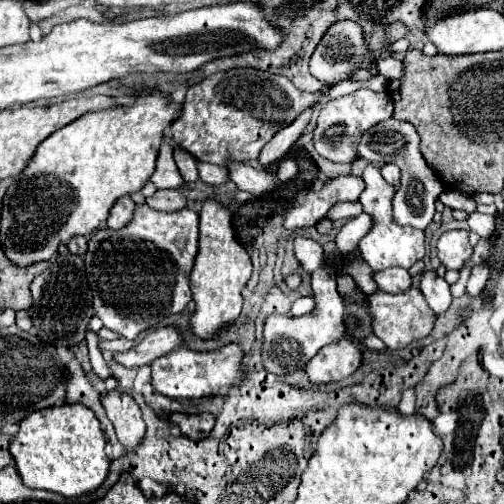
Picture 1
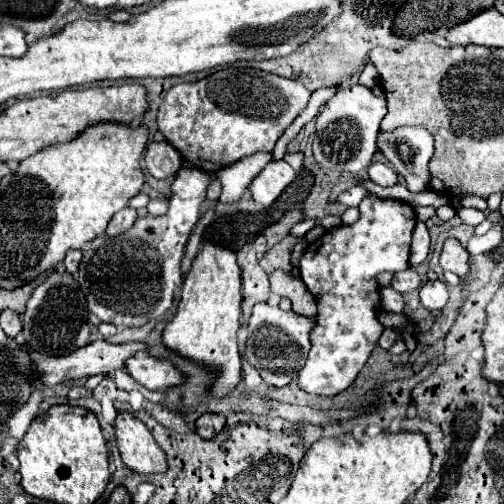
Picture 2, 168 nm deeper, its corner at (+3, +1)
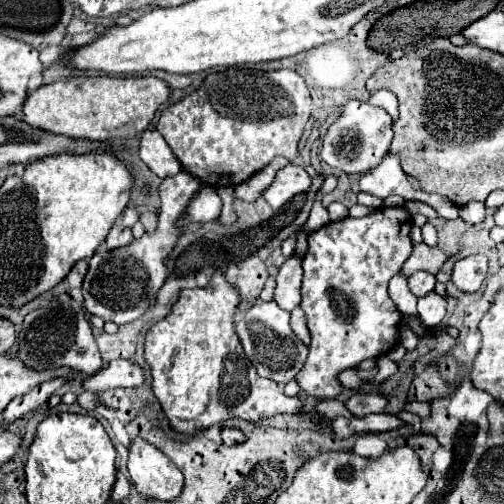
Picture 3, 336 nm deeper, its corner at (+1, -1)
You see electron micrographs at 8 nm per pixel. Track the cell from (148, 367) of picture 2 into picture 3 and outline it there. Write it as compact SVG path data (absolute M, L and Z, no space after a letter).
M113 360L113 362L109 362L107 368L97 372L95 376L89 376L83 382L83 386L85 386L85 390L101 392L107 388L117 388L117 386L137 388L143 382L145 382L145 372L141 366L137 366L131 360Z

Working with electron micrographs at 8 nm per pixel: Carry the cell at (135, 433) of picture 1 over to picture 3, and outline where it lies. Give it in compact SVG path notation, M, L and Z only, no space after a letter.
M133 438L127 460L129 476L137 492L145 498L175 500L183 488L181 470L143 438Z

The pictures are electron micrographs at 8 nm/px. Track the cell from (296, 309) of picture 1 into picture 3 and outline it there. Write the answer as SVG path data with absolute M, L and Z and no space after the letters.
M291 256L279 268L279 274L275 278L277 280L275 302L279 304L279 308L291 312L295 306L299 306L299 302L301 302L302 276L303 270L299 256Z

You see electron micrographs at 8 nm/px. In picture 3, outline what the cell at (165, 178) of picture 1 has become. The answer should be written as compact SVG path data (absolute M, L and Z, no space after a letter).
M147 130L143 134L139 156L149 166L149 170L155 172L159 178L169 178L181 172L181 162L175 158L173 150L167 146L167 142L163 140L163 136L157 130L153 132Z

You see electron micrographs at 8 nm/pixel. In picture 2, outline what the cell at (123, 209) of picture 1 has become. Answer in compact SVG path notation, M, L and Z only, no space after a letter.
M129 206L123 208L119 214L115 214L115 216L111 218L111 222L109 222L109 226L107 226L107 236L117 236L117 234L129 230L129 228L133 226L135 218L137 218L137 212L135 212L133 208L129 208Z

